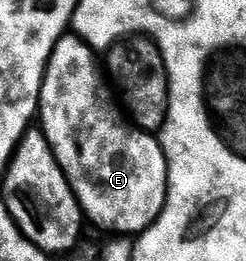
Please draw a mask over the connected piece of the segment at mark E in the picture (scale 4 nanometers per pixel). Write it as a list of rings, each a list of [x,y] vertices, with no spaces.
[[[64,34],[59,38],[42,79],[40,128],[72,186],[85,219],[107,228],[110,234],[141,234],[156,222],[166,205],[166,155],[151,133],[143,132],[124,118],[107,81],[104,76],[102,81],[98,73],[94,56],[95,49],[79,36]]]

